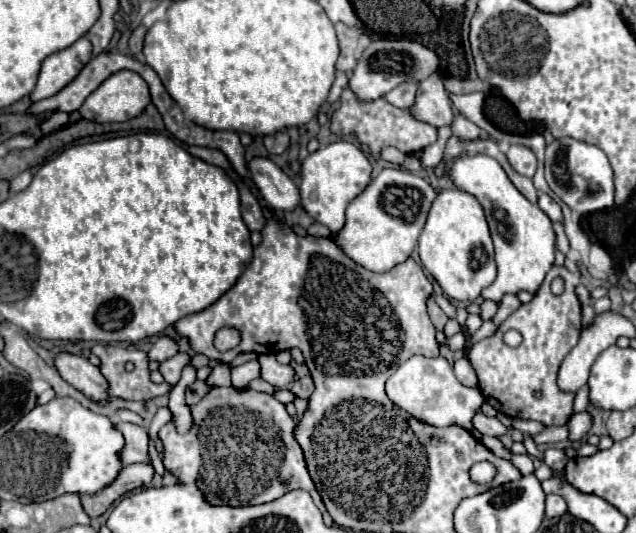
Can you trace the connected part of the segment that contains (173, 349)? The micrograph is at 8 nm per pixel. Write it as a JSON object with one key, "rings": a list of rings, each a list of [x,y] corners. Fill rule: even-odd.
{"rings":[[[163,335],[163,337],[159,337],[157,343],[149,349],[149,359],[155,359],[155,361],[167,361],[167,359],[173,357],[177,351],[179,351],[177,341]]]}

